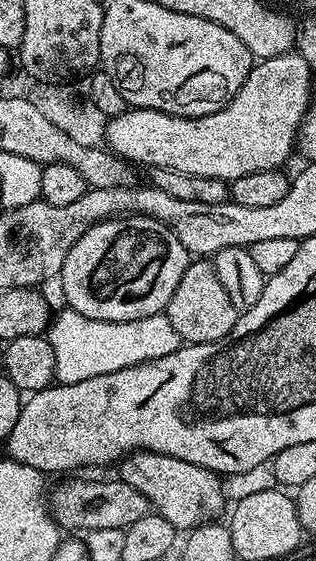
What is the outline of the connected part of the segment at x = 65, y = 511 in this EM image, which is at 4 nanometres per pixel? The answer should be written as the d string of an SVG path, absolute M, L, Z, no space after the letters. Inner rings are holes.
M121 479L114 481L62 481L48 493L50 513L63 530L100 531L101 529L120 529L125 531L136 519L144 519L151 513L148 499L128 487Z

